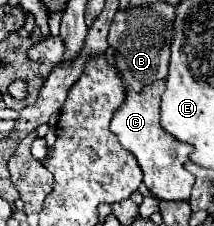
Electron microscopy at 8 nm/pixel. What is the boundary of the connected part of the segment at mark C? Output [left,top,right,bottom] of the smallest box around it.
[111,81,195,201]

